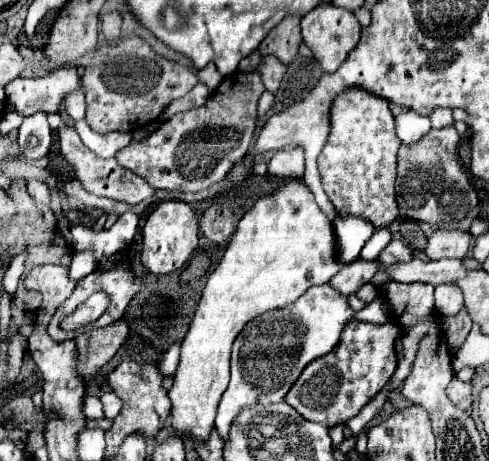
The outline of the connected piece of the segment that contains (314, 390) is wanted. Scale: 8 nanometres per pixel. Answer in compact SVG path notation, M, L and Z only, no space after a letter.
M352 323L352 327L344 331L344 343L340 343L336 351L330 351L328 355L312 361L312 365L302 371L300 381L296 381L296 387L292 387L288 393L288 405L292 405L308 421L324 423L328 427L346 423L358 415L370 399L376 397L376 393L396 371L398 357L394 341L398 333L400 329L394 323Z

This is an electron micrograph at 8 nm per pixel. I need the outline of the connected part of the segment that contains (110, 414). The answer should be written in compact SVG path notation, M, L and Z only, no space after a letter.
M108 391L102 395L102 403L104 403L104 415L106 419L114 419L120 413L120 399L114 391Z

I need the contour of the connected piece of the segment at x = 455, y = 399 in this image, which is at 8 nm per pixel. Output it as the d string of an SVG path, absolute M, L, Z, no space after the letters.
M452 379L448 385L448 397L452 403L464 411L472 407L472 383L464 383L460 379Z

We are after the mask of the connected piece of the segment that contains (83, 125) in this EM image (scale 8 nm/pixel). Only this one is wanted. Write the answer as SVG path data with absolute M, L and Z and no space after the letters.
M72 119L72 127L76 127L82 143L98 157L114 157L120 149L130 143L130 133L94 133L86 119Z

